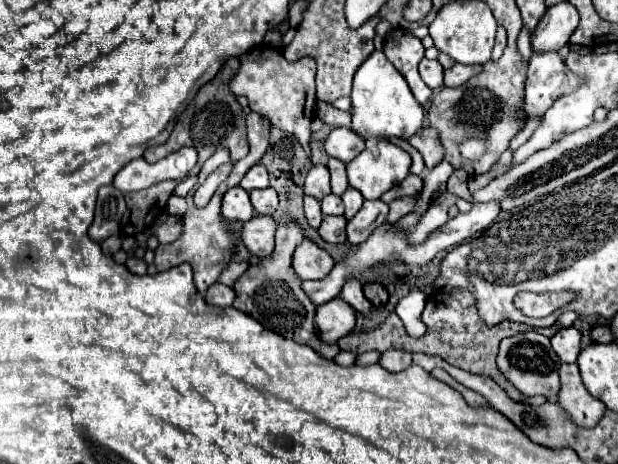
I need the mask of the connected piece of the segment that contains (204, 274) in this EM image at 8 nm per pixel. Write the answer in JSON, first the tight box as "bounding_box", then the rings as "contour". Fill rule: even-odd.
{"bounding_box":[148,191,236,293],"contour":[[[216,191],[212,201],[204,207],[204,209],[196,209],[194,203],[192,203],[192,195],[186,195],[186,203],[188,203],[188,211],[184,213],[182,217],[182,223],[184,223],[184,229],[182,229],[182,235],[180,239],[176,239],[174,243],[168,243],[168,245],[160,245],[156,249],[156,257],[154,257],[154,263],[150,265],[148,273],[154,275],[154,273],[160,273],[160,271],[168,271],[180,263],[190,263],[192,269],[194,269],[194,283],[196,283],[196,289],[200,293],[204,293],[212,283],[218,281],[220,273],[224,271],[226,263],[232,259],[234,255],[234,249],[236,249],[236,241],[232,237],[232,233],[228,231],[228,223],[226,219],[222,217],[222,211],[220,211],[220,205],[222,205],[222,193]]]}

